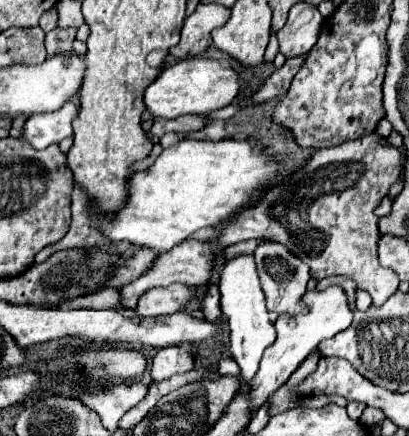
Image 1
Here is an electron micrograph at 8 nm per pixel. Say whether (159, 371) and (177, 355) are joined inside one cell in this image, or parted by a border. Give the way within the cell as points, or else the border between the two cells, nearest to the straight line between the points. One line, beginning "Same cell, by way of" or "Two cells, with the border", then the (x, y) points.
Same cell, by way of (171, 365)

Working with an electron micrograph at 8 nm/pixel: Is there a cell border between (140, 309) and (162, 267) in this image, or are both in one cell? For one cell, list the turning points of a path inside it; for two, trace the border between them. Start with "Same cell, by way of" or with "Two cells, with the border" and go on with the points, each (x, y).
Two cells, with the border (135, 309), (139, 298), (146, 294), (147, 290), (151, 290), (151, 288), (170, 286), (174, 283), (194, 288)

